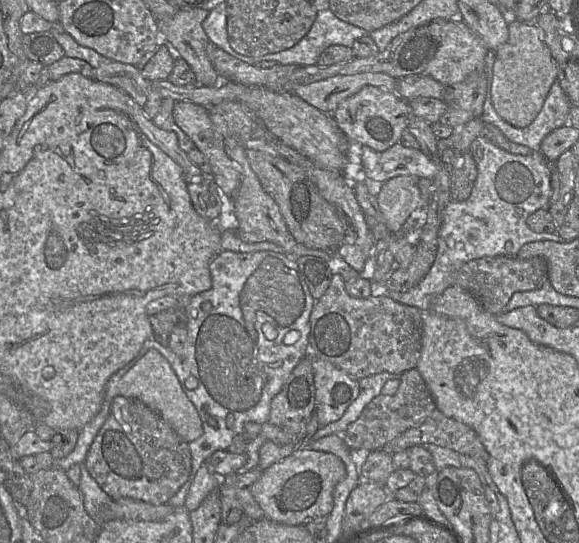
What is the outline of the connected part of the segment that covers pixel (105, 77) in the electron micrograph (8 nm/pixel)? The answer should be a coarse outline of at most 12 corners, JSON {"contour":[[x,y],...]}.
{"contour":[[110,62],[94,79],[120,88],[140,107],[151,81],[136,66]]}

